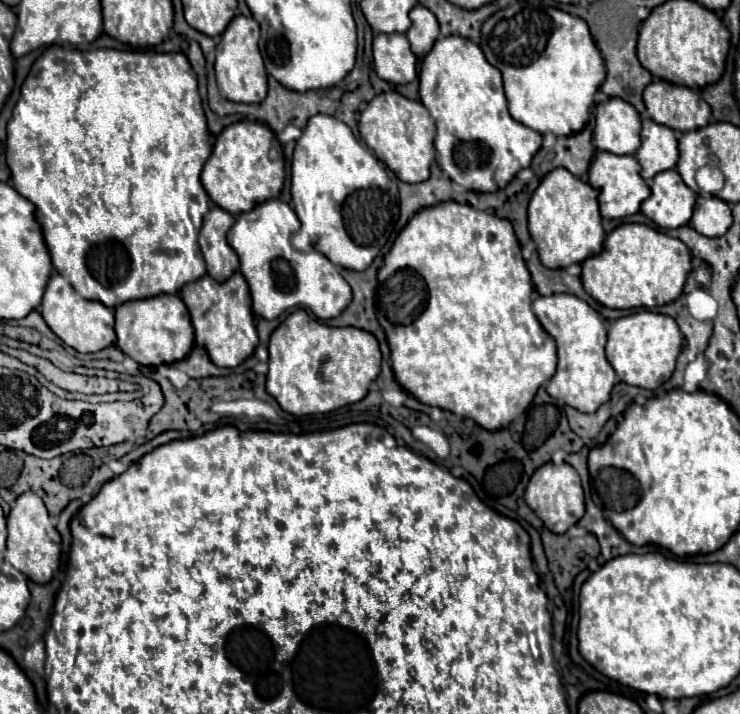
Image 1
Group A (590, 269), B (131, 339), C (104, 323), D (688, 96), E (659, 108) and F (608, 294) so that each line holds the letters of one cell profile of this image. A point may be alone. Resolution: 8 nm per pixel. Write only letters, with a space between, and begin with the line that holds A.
A F
B
C
D E

